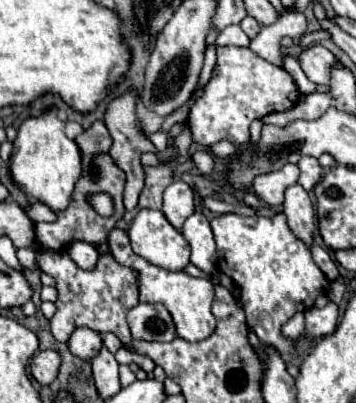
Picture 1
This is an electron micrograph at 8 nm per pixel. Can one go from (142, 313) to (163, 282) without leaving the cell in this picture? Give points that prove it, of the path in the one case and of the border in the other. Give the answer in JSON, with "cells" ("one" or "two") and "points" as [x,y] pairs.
{"cells":"two","points":[[140,303],[163,304],[171,313],[178,337]]}

